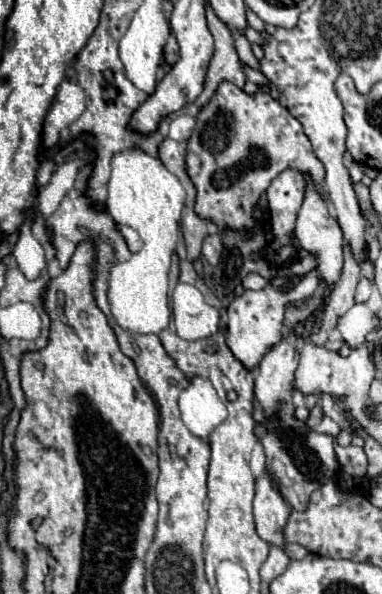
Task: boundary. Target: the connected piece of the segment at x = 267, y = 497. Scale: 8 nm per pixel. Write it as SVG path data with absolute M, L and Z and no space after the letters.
M268 471L256 479L256 495L254 495L254 521L258 535L268 543L278 543L284 547L282 529L290 515L290 507L284 501L282 493L274 485Z

